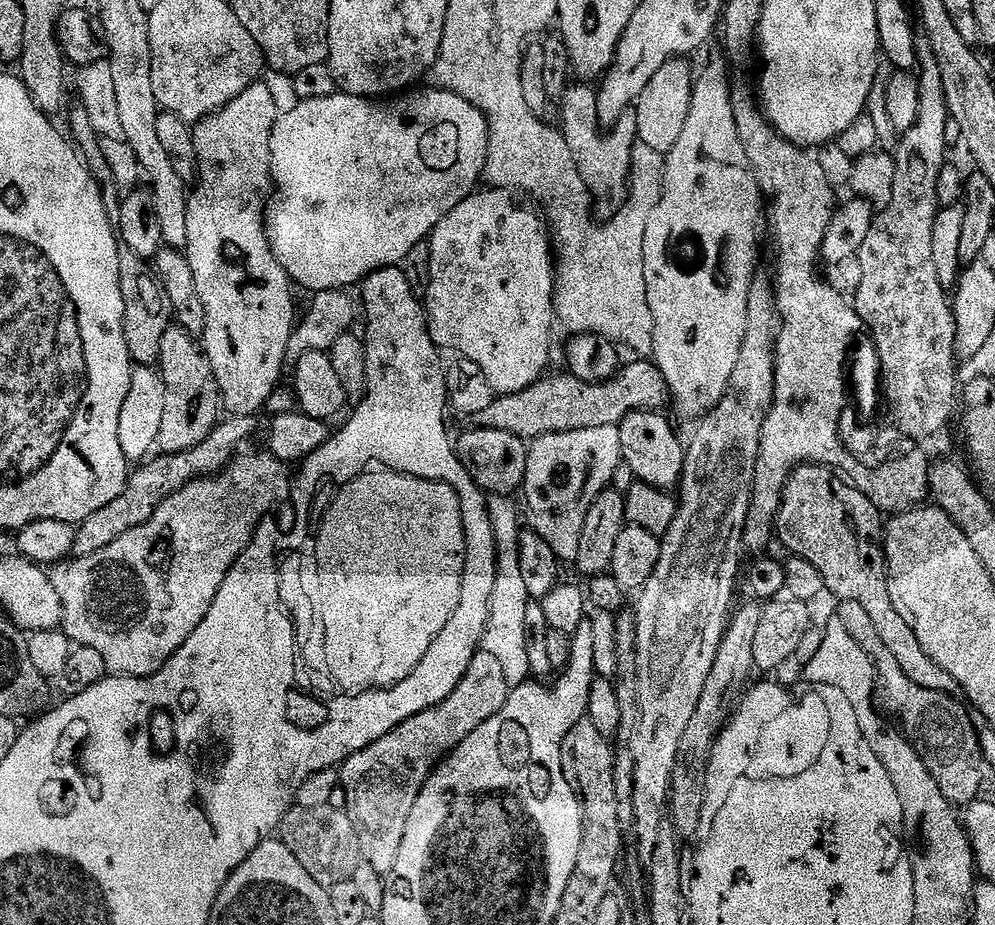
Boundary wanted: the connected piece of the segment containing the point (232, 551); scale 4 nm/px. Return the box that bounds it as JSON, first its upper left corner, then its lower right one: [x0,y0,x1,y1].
[60,450,289,676]

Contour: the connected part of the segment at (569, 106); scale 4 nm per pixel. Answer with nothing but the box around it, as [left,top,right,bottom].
[558,82,639,214]

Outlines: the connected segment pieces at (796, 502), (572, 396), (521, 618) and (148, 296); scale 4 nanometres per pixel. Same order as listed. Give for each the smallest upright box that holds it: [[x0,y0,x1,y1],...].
[[774,464,961,697],[474,358,670,442],[483,515,532,689],[118,243,174,366]]

